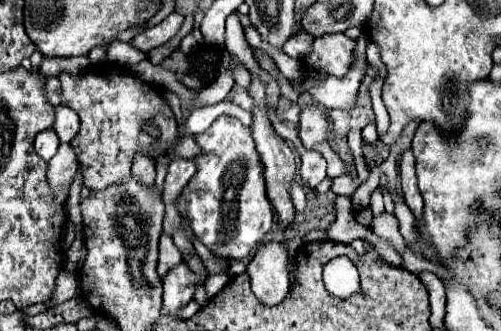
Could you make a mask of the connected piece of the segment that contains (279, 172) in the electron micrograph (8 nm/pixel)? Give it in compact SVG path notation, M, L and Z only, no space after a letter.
M251 74L251 84L249 84L249 96L253 98L255 102L255 110L253 110L253 140L255 140L255 146L257 146L257 152L261 156L261 162L263 162L263 168L265 168L265 182L267 182L267 196L279 216L279 224L281 228L287 228L291 222L293 222L293 216L295 216L295 208L293 208L293 202L291 202L291 196L289 196L289 188L291 188L291 182L295 182L295 152L291 148L289 142L285 142L279 134L275 134L269 118L267 118L267 104L265 104L265 82L259 78L259 76L253 76Z

